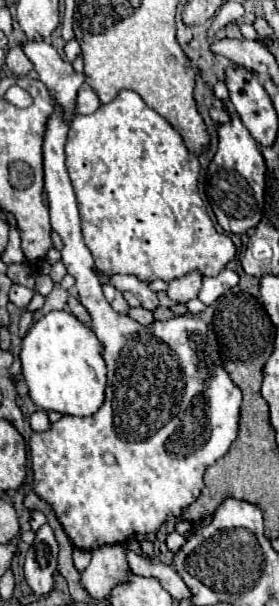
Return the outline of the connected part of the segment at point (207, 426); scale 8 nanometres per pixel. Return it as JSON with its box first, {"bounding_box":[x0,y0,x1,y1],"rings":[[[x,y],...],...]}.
{"bounding_box":[29,104,241,552],"rings":[[[55,104],[53,114],[47,118],[43,136],[45,192],[49,200],[51,228],[63,240],[63,264],[77,282],[79,302],[87,308],[91,316],[91,330],[103,346],[103,358],[107,364],[107,396],[103,406],[93,416],[63,416],[59,422],[51,424],[49,430],[33,432],[29,436],[29,456],[33,472],[31,490],[41,500],[51,504],[69,540],[77,548],[91,552],[101,546],[119,544],[135,534],[157,532],[169,514],[179,516],[199,496],[205,468],[219,460],[237,436],[241,390],[223,370],[215,334],[201,318],[185,314],[165,322],[157,320],[153,326],[141,326],[129,316],[121,316],[111,310],[93,270],[93,256],[81,236],[75,192],[65,168],[63,148],[67,132],[69,122],[63,116],[63,108]]]}

